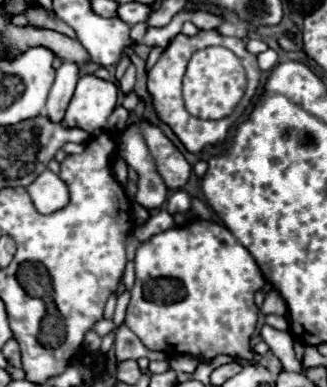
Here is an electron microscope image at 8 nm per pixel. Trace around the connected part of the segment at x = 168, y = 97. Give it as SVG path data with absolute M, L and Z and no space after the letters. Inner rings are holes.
M201 31L197 37L189 39L187 43L189 43L189 45L185 45L185 35L177 35L177 37L169 43L169 47L165 49L165 53L159 57L159 61L155 63L155 67L149 71L147 89L149 89L149 93L153 95L153 105L155 105L157 113L159 113L159 119L165 121L165 123L175 131L175 135L181 139L181 143L187 147L187 151L199 153L199 151L203 151L203 147L209 145L209 143L221 143L221 141L227 137L229 127L231 127L231 125L243 115L243 111L251 105L253 97L257 95L261 69L259 69L259 65L257 65L257 57L251 55L251 53L245 49L245 43L243 43L241 39L237 39L237 37L223 37L223 35L219 35L217 31ZM211 45L227 47L227 49L231 49L231 51L241 59L241 63L243 63L243 67L245 67L245 73L247 73L247 87L251 87L251 95L243 95L243 99L241 99L241 103L235 107L235 111L233 111L231 115L223 117L223 119L217 119L217 121L213 121L213 119L207 119L207 121L205 121L205 119L193 117L193 115L185 109L185 103L183 103L183 97L181 97L181 81L183 81L183 75L185 75L185 67L187 67L189 57L191 57L195 51L205 49L205 47L211 47Z

